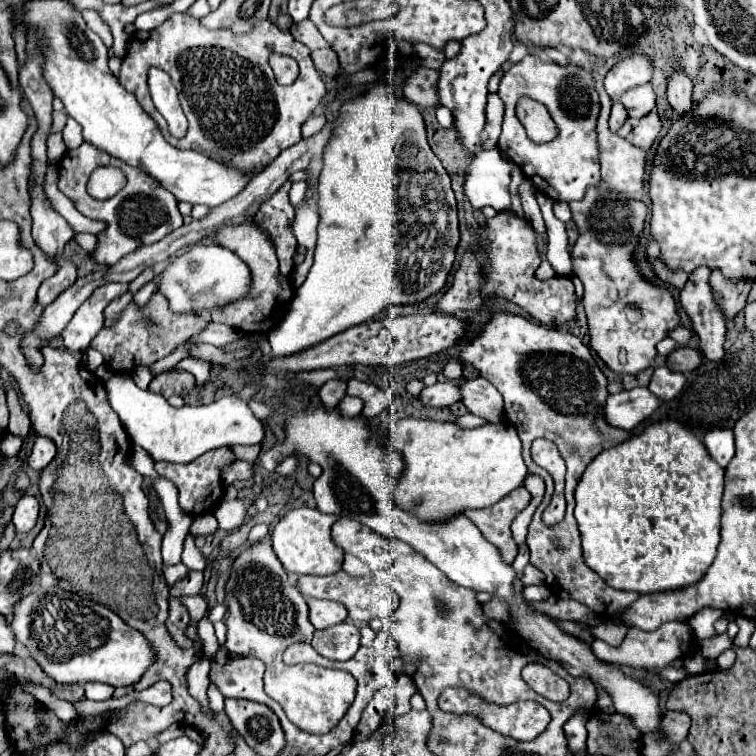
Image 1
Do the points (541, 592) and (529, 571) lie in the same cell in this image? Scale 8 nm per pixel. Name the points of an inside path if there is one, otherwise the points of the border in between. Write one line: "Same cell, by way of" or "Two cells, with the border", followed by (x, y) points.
Two cells, with the border (524, 587), (529, 585), (544, 584)

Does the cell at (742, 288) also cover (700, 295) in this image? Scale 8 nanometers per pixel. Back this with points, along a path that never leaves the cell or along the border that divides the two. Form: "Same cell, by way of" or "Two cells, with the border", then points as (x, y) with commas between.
Two cells, with the border (711, 271), (709, 277), (710, 288), (713, 292), (715, 303), (718, 305), (718, 308), (721, 309), (726, 321)

